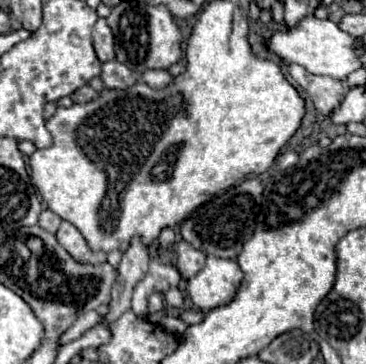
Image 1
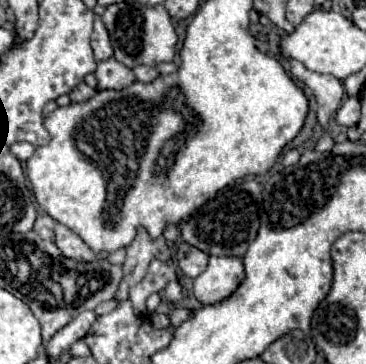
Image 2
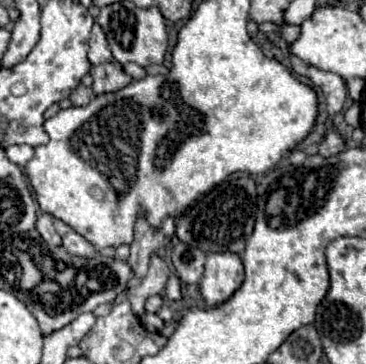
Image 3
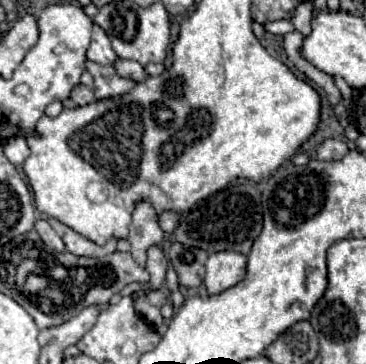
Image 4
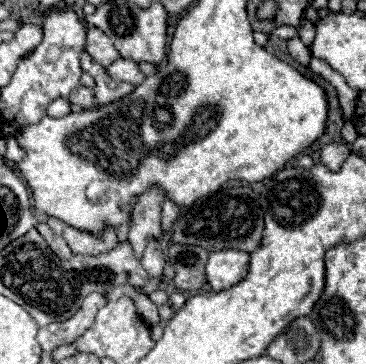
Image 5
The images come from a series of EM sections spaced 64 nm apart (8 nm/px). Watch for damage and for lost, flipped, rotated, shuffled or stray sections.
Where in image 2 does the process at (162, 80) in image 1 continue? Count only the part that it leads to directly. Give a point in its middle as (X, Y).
(143, 74)

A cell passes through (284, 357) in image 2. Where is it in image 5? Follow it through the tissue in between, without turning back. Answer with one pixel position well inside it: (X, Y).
(299, 342)

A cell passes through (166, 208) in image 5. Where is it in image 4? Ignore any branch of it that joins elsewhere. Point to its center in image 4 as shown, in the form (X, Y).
(168, 223)

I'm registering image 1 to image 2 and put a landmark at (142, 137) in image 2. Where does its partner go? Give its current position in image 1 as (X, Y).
(146, 141)

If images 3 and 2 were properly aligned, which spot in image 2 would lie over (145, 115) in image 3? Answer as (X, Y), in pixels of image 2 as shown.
(150, 118)

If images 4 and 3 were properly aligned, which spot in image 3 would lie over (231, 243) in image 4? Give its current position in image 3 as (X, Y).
(226, 240)

